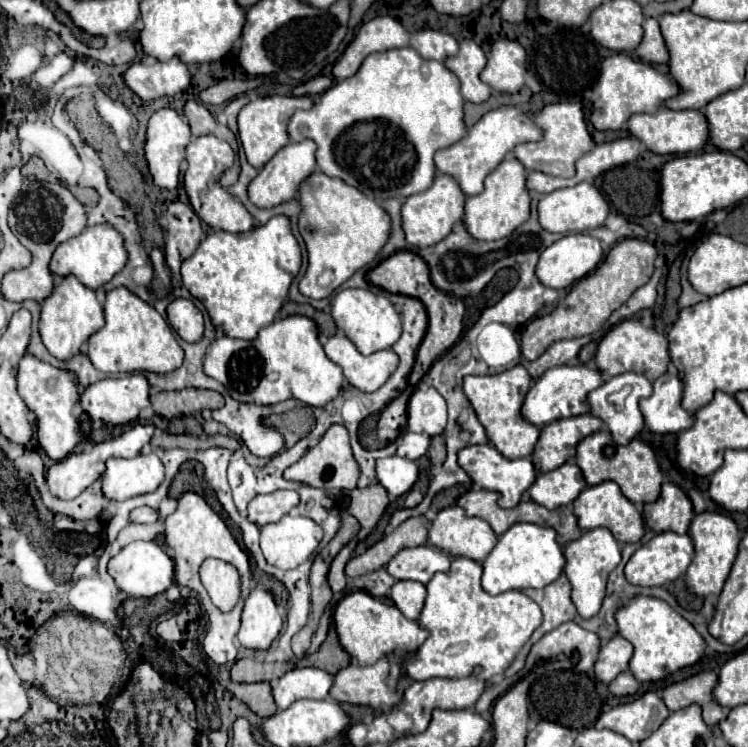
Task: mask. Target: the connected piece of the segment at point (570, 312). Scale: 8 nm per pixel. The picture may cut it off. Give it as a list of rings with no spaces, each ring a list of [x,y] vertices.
[[[623,239],[619,241],[607,255],[601,267],[597,267],[591,275],[583,277],[573,285],[569,295],[563,303],[557,305],[557,309],[549,315],[537,317],[531,323],[525,325],[521,335],[521,355],[527,361],[535,361],[547,347],[561,339],[573,339],[583,337],[599,331],[603,323],[609,319],[609,315],[619,309],[635,289],[645,285],[653,275],[653,261],[657,257],[657,249],[647,243],[645,239]]]

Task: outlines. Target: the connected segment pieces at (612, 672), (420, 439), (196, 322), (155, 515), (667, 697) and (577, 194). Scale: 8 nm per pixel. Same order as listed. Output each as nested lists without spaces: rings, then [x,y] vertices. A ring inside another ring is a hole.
[[[615,635],[599,651],[599,659],[595,663],[597,679],[601,679],[603,683],[611,683],[621,671],[629,669],[631,657],[633,657],[633,645],[621,635]]]
[[[405,431],[399,437],[399,445],[397,445],[397,455],[399,457],[407,457],[417,461],[419,457],[423,457],[427,453],[431,445],[431,437],[423,435],[423,433],[413,433],[413,431]]]
[[[175,299],[167,307],[167,319],[183,341],[197,343],[203,339],[203,313],[191,299]]]
[[[139,507],[131,513],[131,521],[133,523],[155,523],[159,521],[159,511],[157,509],[151,509],[151,507]]]
[[[701,671],[685,681],[673,683],[663,691],[663,701],[669,711],[679,711],[691,703],[697,703],[703,709],[703,719],[709,727],[717,725],[727,717],[725,709],[713,699],[713,689],[719,677],[715,671]]]
[[[579,183],[569,189],[559,189],[549,195],[545,195],[539,201],[539,223],[545,231],[557,233],[557,231],[569,231],[569,233],[583,233],[605,225],[605,219],[609,217],[611,207],[607,207],[607,201],[599,193],[599,189],[593,183]]]

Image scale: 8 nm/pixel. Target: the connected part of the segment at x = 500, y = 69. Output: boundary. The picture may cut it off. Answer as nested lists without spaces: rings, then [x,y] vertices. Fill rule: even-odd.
[[[495,41],[487,67],[481,73],[481,81],[495,91],[517,93],[523,87],[527,55],[517,41]]]

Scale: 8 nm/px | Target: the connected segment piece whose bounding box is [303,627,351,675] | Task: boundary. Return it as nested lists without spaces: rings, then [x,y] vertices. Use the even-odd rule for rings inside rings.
[[[335,627],[329,629],[329,635],[325,639],[325,643],[321,645],[321,649],[315,655],[309,655],[303,659],[303,665],[313,665],[319,667],[331,675],[335,675],[339,669],[347,667],[351,663],[351,655],[339,645]]]

